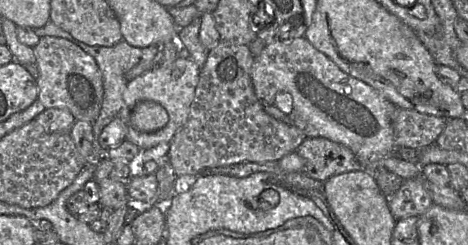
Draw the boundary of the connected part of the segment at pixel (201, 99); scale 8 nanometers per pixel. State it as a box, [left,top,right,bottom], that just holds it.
[168,40,307,176]

